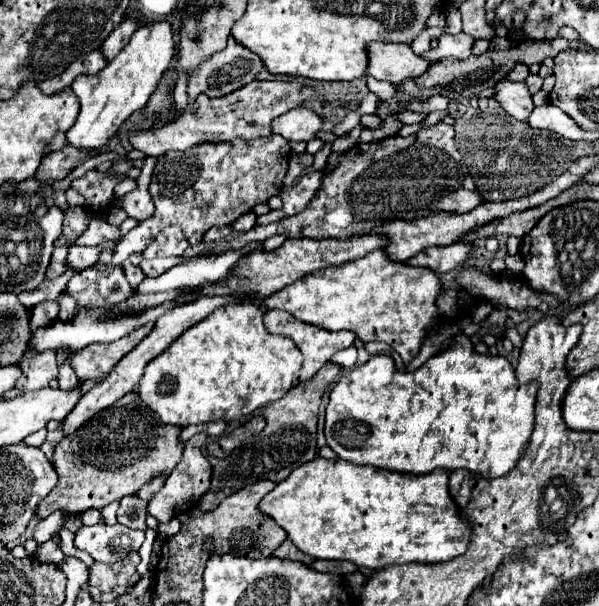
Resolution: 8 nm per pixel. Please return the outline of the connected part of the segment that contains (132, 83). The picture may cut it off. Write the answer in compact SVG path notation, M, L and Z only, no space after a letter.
M167 20L143 24L131 36L131 42L99 74L77 76L71 88L79 98L81 112L73 128L67 132L67 142L77 148L101 148L133 112L147 104L175 56L175 46L173 30Z

